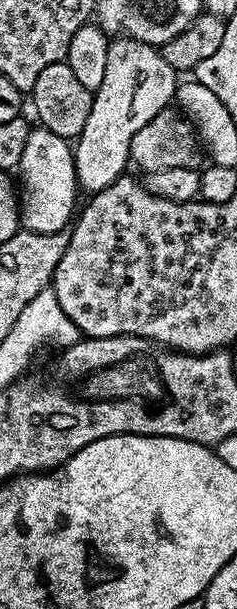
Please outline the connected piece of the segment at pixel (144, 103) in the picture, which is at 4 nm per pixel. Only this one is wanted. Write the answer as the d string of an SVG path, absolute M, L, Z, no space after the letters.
M126 37L110 40L105 77L93 92L89 121L85 121L85 129L73 143L78 186L84 192L105 189L128 170L133 135L169 107L175 98L176 86L177 73L165 61L162 50Z

